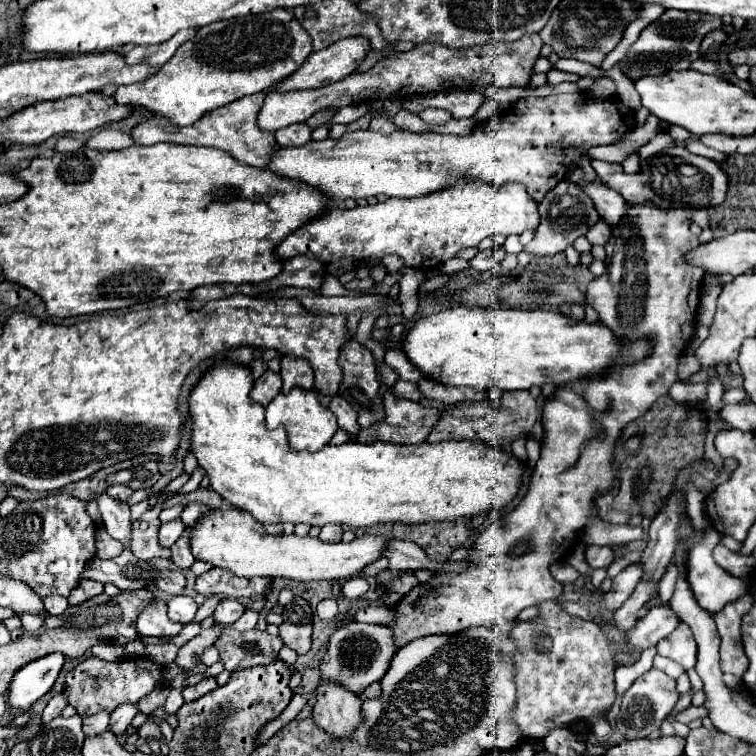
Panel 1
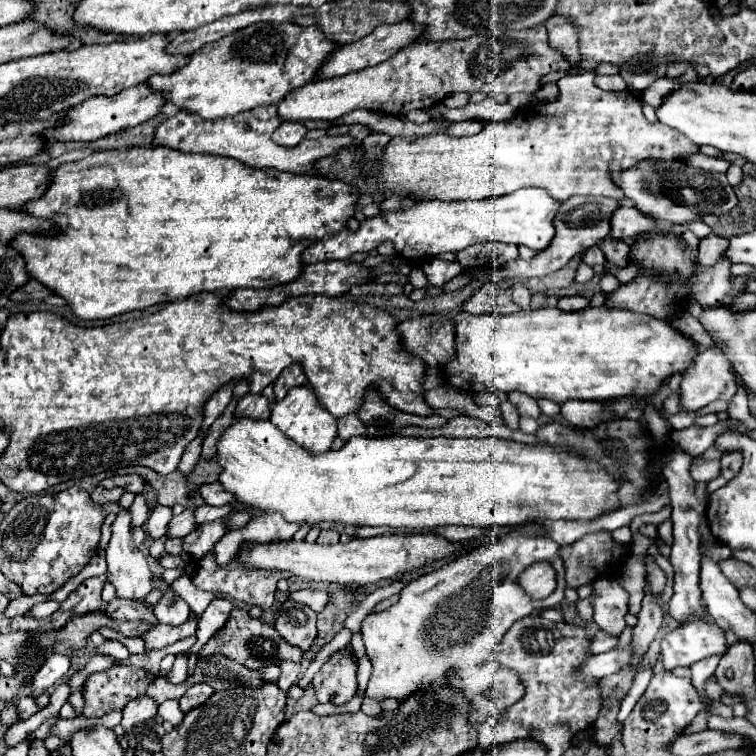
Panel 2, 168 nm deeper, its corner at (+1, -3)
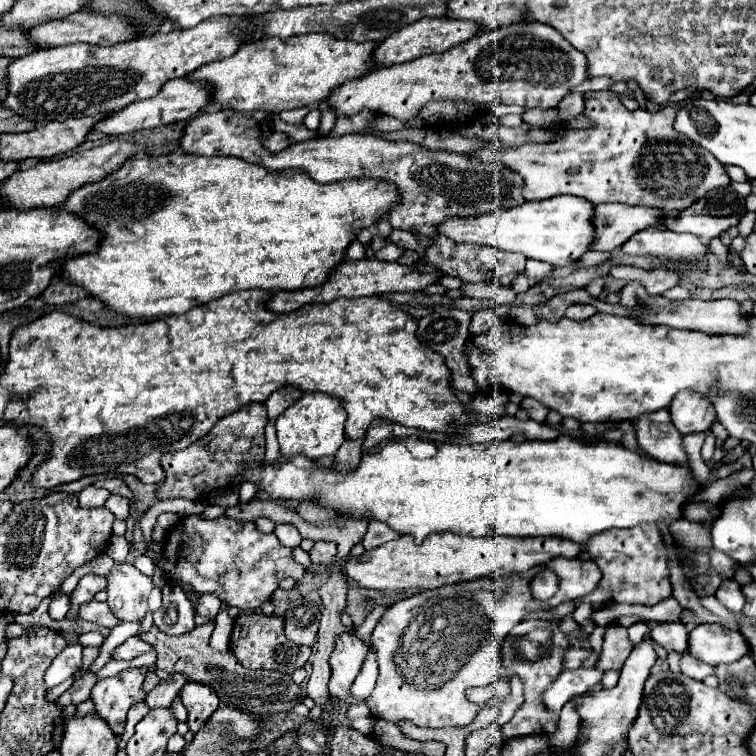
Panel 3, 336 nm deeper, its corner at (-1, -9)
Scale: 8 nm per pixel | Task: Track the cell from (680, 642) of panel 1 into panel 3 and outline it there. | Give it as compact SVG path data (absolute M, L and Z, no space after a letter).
M700 624L688 636L688 654L710 666L730 664L748 654L748 644L736 630Z

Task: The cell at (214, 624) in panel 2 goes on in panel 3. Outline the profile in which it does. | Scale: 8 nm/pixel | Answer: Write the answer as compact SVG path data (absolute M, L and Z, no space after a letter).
M210 594L200 596L200 602L198 602L198 606L196 606L196 612L198 612L198 614L202 614L202 616L206 616L206 618L214 618L218 610L220 610L220 600L218 600L218 596L210 596Z

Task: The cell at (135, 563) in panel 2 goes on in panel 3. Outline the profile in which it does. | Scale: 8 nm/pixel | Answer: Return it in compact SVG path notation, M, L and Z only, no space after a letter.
M114 564L108 580L108 604L120 620L142 620L148 612L148 596L154 588L152 580L134 564Z

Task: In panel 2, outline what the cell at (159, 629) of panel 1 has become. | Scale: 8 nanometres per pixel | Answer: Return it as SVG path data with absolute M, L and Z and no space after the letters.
M114 598L112 602L102 606L102 612L114 620L144 620L144 622L150 622L152 626L158 624L154 620L152 608L144 606L140 600L118 600L118 598Z

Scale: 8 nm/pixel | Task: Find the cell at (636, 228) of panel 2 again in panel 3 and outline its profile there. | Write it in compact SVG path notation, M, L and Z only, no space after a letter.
M644 228L636 232L630 240L622 244L622 252L630 256L658 256L666 260L702 260L706 246L700 242L698 236L692 234L678 234L668 228Z

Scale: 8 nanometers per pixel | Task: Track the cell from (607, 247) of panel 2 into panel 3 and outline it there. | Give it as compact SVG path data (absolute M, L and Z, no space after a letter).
M628 282L620 290L620 302L624 306L636 308L634 318L642 320L644 324L664 324L672 328L684 328L684 330L700 330L708 334L734 334L742 336L750 328L748 314L742 314L740 304L736 300L666 300L662 296L650 296L644 292L644 288L638 282Z

